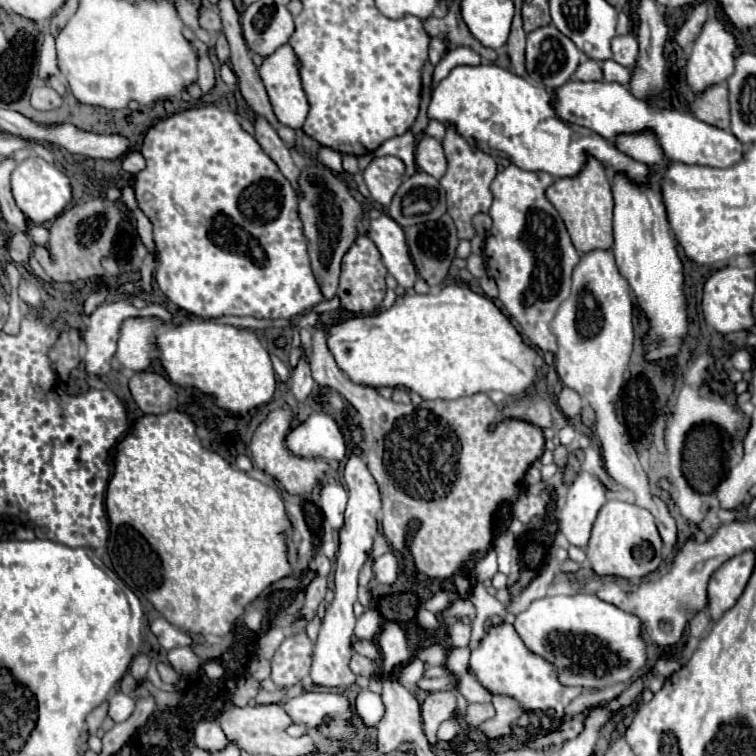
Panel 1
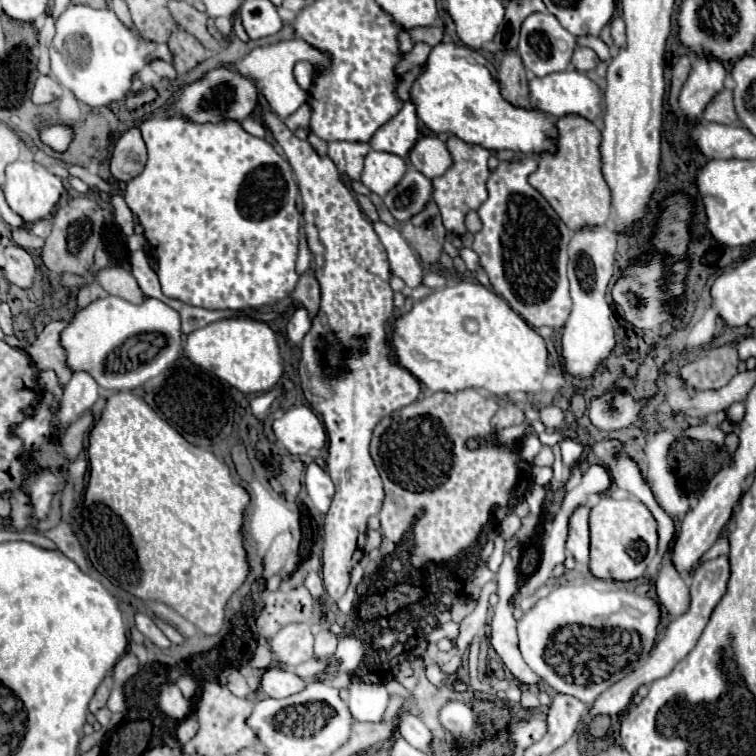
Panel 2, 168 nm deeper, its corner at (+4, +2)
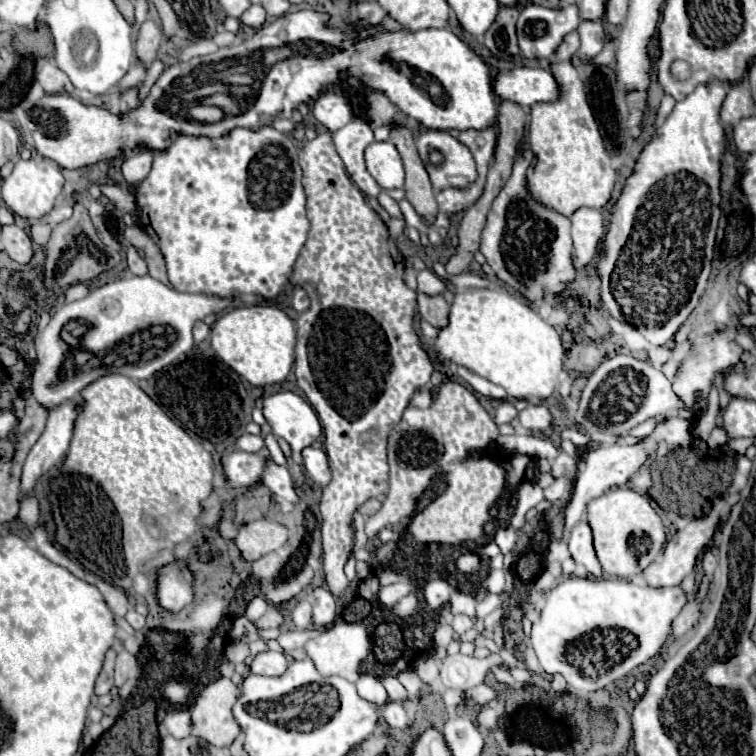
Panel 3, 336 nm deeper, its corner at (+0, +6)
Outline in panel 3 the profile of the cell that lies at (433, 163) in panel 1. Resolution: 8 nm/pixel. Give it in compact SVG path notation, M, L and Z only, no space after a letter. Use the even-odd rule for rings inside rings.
M423 131L415 139L415 145L435 191L449 187L451 177L475 181L477 171L471 153L447 131Z

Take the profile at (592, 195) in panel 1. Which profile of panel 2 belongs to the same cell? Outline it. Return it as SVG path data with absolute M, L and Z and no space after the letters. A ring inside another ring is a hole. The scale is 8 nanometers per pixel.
M563 115L555 127L559 127L557 149L539 155L537 171L529 175L529 183L547 199L571 231L583 225L605 225L611 213L611 191L601 173L599 129L589 119L579 119L579 115Z

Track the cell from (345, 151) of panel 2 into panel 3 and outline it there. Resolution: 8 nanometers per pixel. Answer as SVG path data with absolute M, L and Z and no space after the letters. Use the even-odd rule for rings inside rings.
M353 119L349 125L345 125L333 133L333 141L335 141L339 157L345 163L349 177L357 183L357 187L365 195L377 197L381 187L369 175L369 171L365 167L365 159L363 159L367 145L373 143L373 131L371 131L369 123L363 119Z

